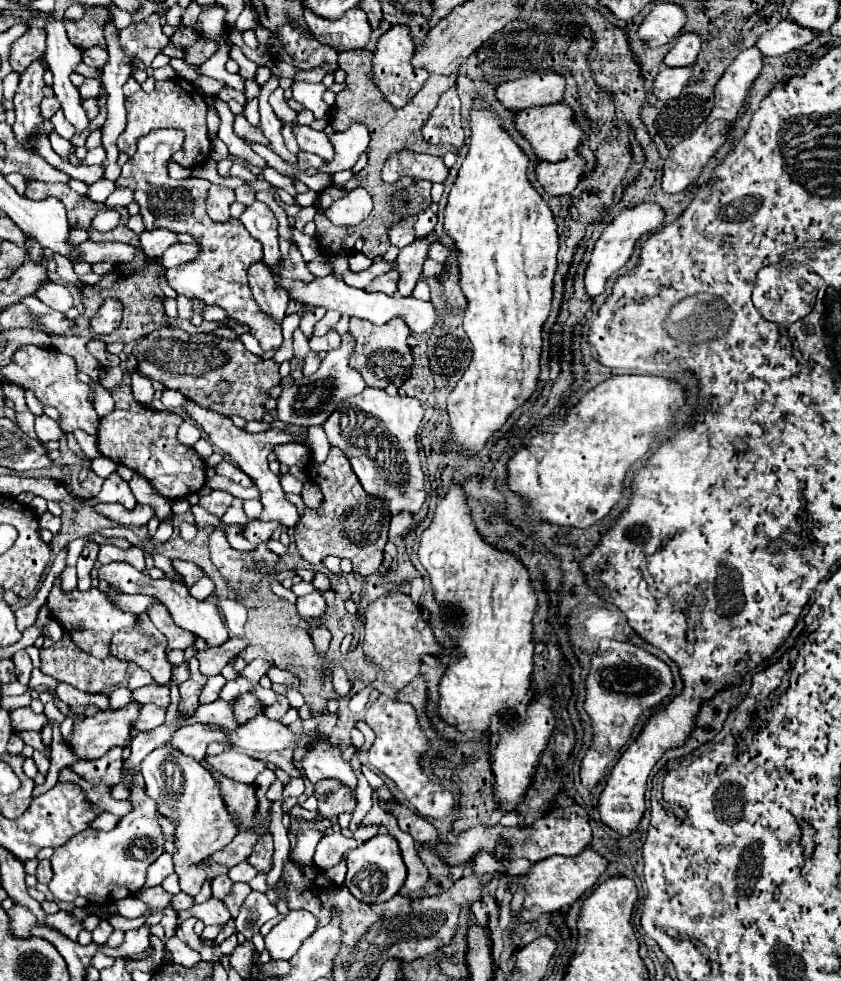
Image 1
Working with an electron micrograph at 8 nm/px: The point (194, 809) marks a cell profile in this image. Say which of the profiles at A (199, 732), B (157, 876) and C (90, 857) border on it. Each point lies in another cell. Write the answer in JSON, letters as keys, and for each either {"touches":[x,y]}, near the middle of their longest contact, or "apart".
{"A":{"touches":[182,752]},"B":{"touches":[173,863]},"C":{"touches":[151,797]}}

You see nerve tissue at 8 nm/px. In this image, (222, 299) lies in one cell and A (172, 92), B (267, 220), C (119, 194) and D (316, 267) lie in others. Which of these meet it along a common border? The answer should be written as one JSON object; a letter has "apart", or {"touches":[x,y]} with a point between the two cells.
{"A":{"touches":[162,128]},"B":{"touches":[253,237]},"C":{"touches":[130,189]},"D":"apart"}

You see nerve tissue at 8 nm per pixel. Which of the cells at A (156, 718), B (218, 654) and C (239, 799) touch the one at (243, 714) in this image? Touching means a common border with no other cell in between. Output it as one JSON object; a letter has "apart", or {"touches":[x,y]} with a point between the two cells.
{"A":"apart","B":"apart","C":"apart"}

